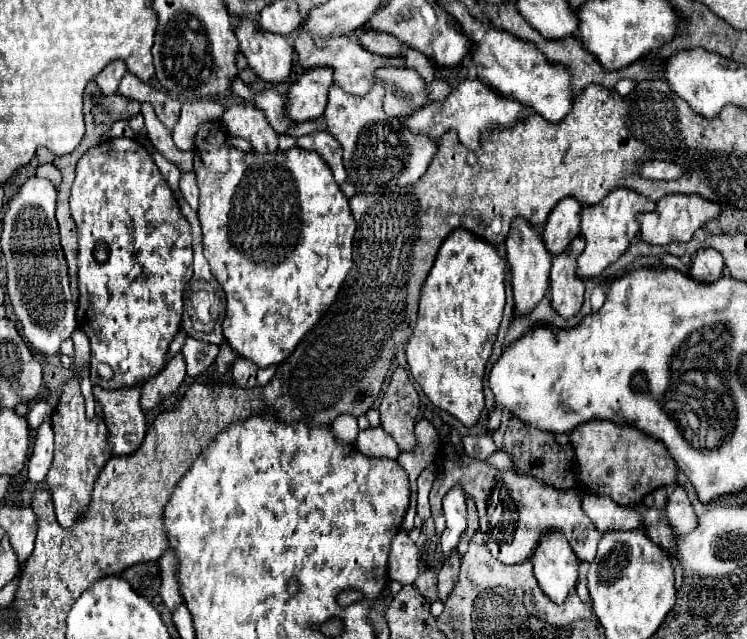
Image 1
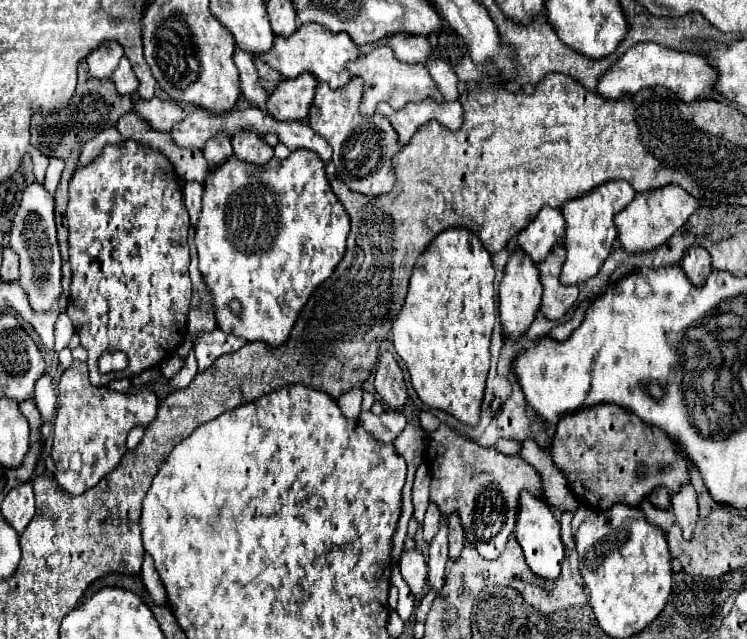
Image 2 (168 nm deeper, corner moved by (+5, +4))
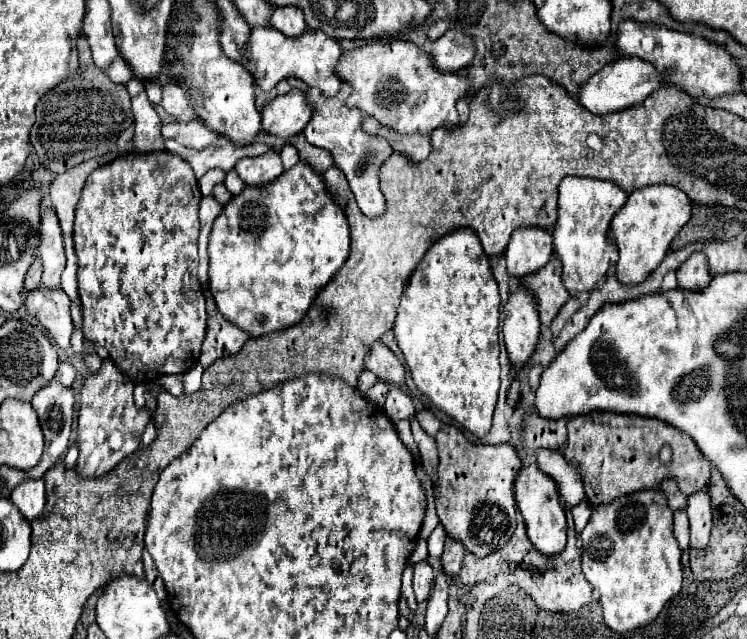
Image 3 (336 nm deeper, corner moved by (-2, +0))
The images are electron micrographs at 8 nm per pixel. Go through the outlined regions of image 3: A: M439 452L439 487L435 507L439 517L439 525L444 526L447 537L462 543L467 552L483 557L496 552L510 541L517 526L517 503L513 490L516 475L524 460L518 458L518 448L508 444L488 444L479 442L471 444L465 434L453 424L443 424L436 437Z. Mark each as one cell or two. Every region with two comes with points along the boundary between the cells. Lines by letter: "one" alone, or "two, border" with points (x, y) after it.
A: one

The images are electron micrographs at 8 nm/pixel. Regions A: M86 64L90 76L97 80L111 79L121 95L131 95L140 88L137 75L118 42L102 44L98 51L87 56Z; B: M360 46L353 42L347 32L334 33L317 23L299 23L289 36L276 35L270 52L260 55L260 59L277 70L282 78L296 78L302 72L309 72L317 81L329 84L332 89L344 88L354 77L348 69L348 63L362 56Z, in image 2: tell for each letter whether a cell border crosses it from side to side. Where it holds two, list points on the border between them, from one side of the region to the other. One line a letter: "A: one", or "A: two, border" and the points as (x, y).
A: two, border (123, 54), (116, 66), (110, 78)
B: one

